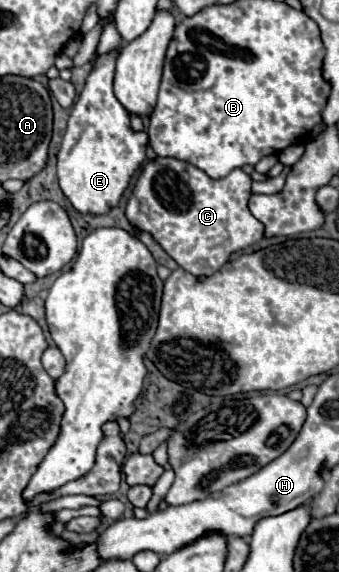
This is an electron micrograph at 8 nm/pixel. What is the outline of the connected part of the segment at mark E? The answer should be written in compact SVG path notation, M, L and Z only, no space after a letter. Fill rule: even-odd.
M118 52L96 58L96 68L90 72L78 102L72 106L58 152L60 188L82 214L106 214L114 208L122 192L128 188L130 178L146 158L148 134L132 130L128 110L112 92L116 56Z

